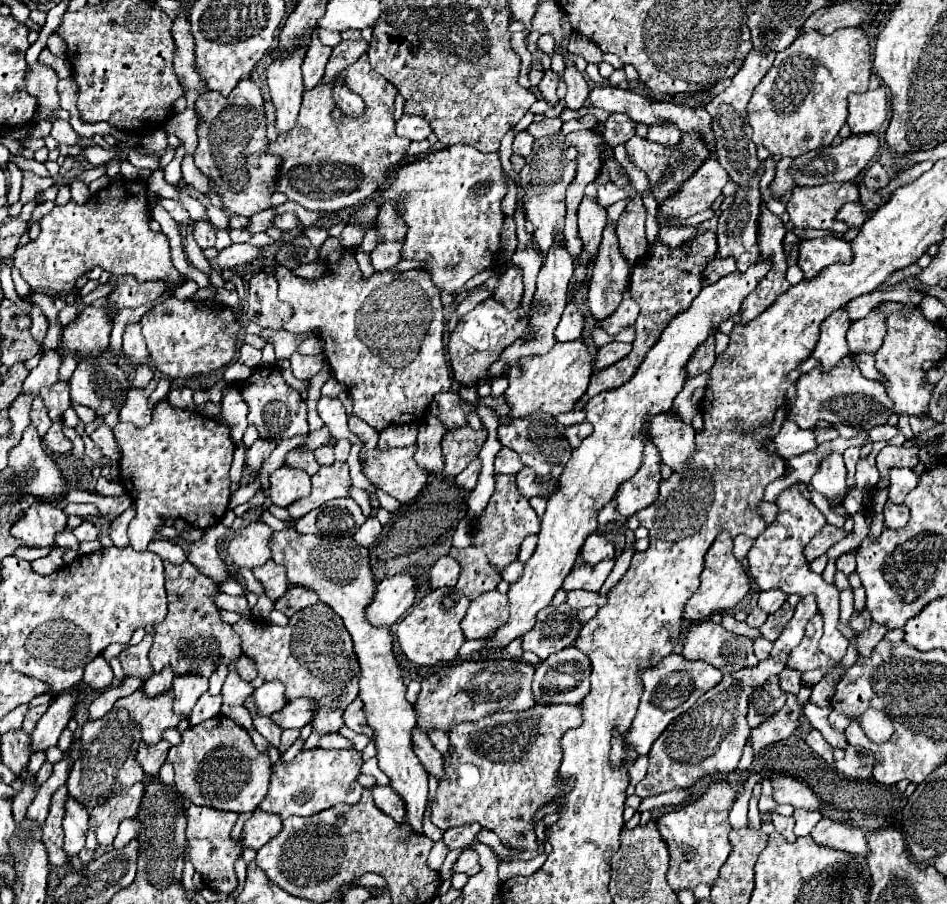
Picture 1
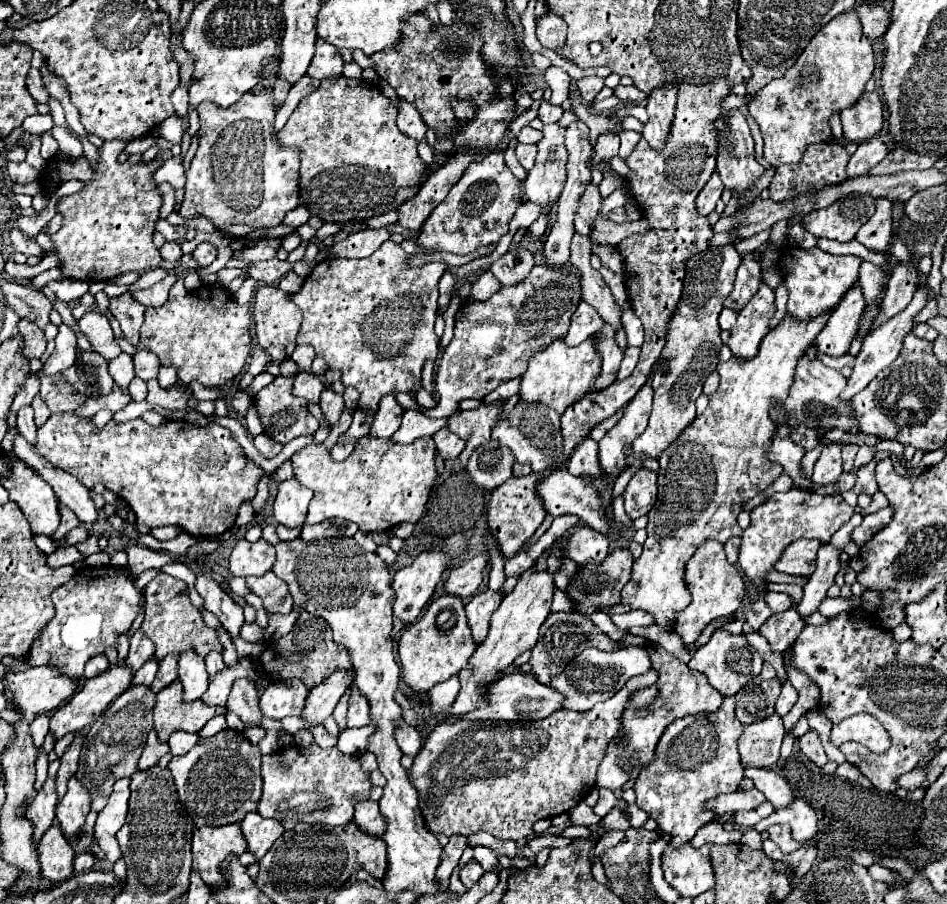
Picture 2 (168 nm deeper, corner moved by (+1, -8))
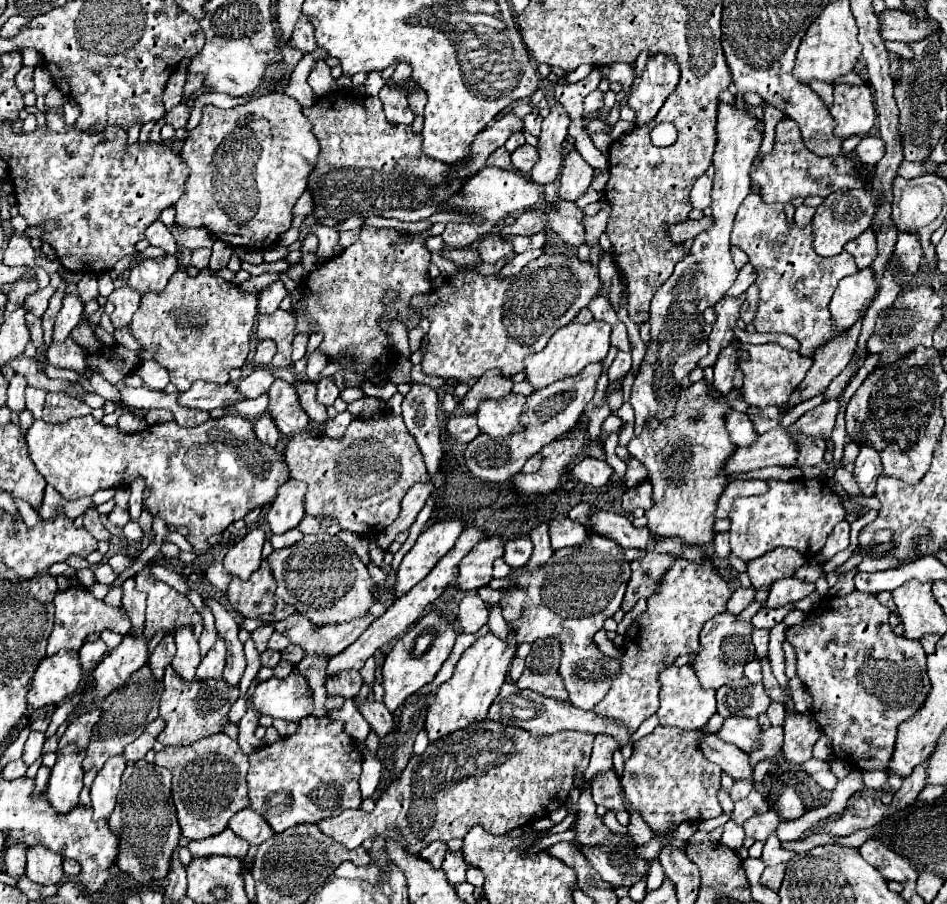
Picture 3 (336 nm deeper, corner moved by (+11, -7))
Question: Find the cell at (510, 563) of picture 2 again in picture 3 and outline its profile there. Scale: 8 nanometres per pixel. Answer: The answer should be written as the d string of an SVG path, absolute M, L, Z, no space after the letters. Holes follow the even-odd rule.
M520 535L518 539L512 539L506 543L506 551L504 551L504 561L512 567L518 569L522 567L532 555L532 541L528 535Z

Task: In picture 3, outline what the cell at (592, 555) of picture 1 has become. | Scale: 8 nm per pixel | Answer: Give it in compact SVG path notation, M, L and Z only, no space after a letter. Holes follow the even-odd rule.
M560 515L550 523L550 543L554 551L562 547L582 545L586 541L588 541L588 531L578 521L570 521L566 515Z

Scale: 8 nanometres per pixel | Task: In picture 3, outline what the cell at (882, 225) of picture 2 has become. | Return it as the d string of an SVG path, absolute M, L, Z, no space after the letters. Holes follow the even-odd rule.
M866 229L862 235L858 235L856 239L848 241L844 249L850 255L854 255L856 265L860 269L870 267L872 265L872 259L876 257L876 235L874 235L874 231L872 229Z

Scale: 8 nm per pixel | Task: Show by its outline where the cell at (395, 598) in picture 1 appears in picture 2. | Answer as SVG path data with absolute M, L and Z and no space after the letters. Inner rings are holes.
M432 548L420 552L412 564L400 568L392 584L396 592L394 616L402 618L406 624L416 620L448 566L450 556L444 550Z

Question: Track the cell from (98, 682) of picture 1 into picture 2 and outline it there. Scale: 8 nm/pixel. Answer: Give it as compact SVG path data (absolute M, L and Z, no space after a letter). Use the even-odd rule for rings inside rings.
M104 654L94 656L94 658L92 658L92 660L88 660L88 664L86 664L84 678L94 678L94 676L98 676L98 674L106 672L108 668L110 668L110 664L108 664L108 658L106 658Z

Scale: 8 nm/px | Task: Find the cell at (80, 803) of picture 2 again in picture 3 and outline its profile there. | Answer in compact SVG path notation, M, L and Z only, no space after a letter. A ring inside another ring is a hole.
M74 745L66 747L58 757L56 765L52 767L52 775L48 781L46 797L56 813L66 815L74 807L78 807L78 795L82 791L82 749Z

